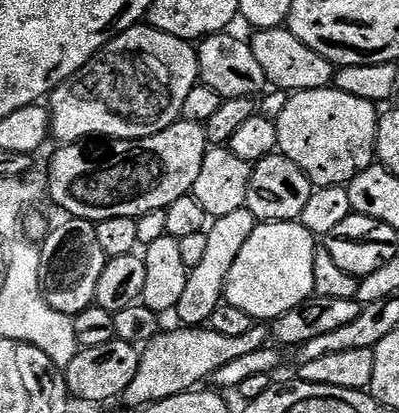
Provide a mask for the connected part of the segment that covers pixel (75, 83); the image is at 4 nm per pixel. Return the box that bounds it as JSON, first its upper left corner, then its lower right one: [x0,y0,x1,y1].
[49,23,199,145]

